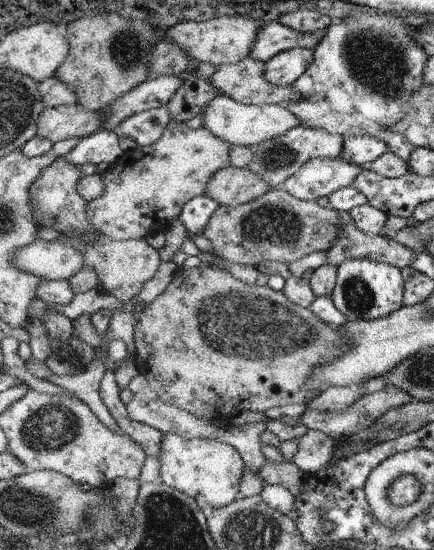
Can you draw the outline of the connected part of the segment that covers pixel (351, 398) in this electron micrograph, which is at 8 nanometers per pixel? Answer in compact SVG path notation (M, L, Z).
M333 387L321 391L313 402L309 402L309 408L321 410L321 412L343 412L349 408L349 404L355 404L359 398L368 394L365 389L353 387Z

